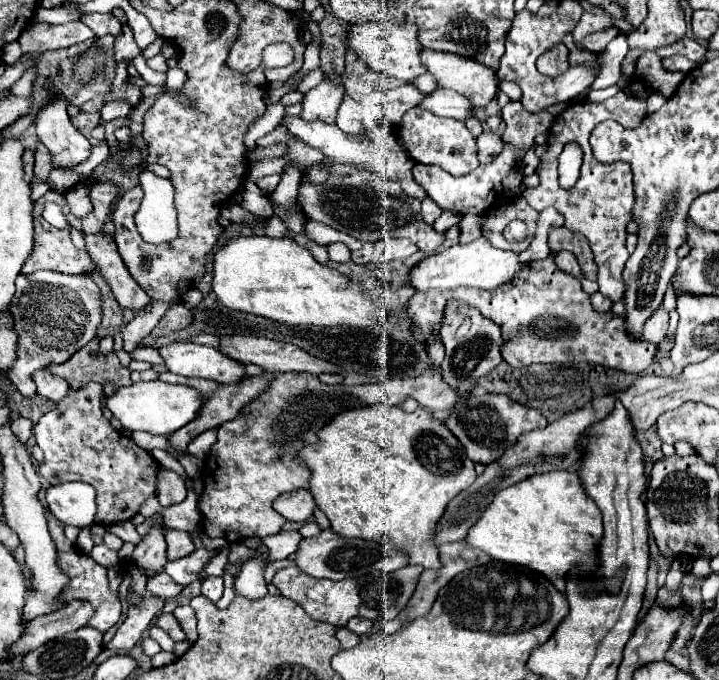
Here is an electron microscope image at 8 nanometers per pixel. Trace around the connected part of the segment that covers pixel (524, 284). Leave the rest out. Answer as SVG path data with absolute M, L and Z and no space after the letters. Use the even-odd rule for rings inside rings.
M552 255L542 261L526 263L518 277L490 291L458 287L448 291L430 289L416 293L408 305L408 315L414 323L412 333L422 337L422 341L440 337L440 309L444 309L444 301L450 301L452 297L460 297L462 301L476 305L480 313L502 327L502 333L506 335L504 361L512 367L528 367L532 363L566 363L578 359L626 373L644 373L654 363L658 351L658 343L650 343L644 337L632 337L620 315L594 311L590 295L584 293L580 281L574 275L560 271Z

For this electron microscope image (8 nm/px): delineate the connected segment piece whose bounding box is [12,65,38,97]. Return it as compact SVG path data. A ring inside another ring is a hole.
M30 65L26 69L26 75L22 75L14 85L12 85L12 93L14 95L22 95L22 97L28 97L32 95L32 87L34 87L34 81L36 81L36 65Z

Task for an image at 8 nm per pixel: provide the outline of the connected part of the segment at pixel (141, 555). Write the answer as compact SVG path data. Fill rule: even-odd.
M162 525L150 527L150 531L136 545L132 553L132 561L142 569L152 569L154 573L160 573L164 569L168 559L166 559L166 541L164 541Z

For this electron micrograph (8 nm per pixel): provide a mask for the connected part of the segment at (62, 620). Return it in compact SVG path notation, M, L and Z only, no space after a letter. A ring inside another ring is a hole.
M70 601L60 613L50 613L36 617L26 623L26 633L24 637L12 647L12 653L16 657L26 655L28 651L38 649L46 641L52 641L56 637L62 637L64 633L76 631L80 627L86 627L94 609L88 605L88 601Z

